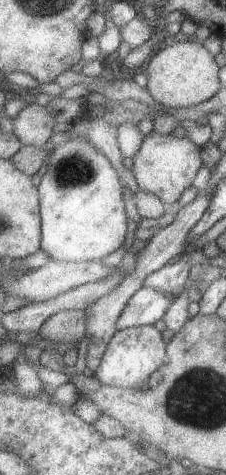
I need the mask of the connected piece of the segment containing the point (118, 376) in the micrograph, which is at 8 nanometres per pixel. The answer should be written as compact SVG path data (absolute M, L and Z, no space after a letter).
M144 325L141 327L128 327L119 330L117 335L111 340L106 351L102 366L95 372L103 385L114 385L115 387L124 387L127 389L143 389L151 382L152 376L158 373L163 364L167 361L169 344L166 343L164 334L156 325Z

